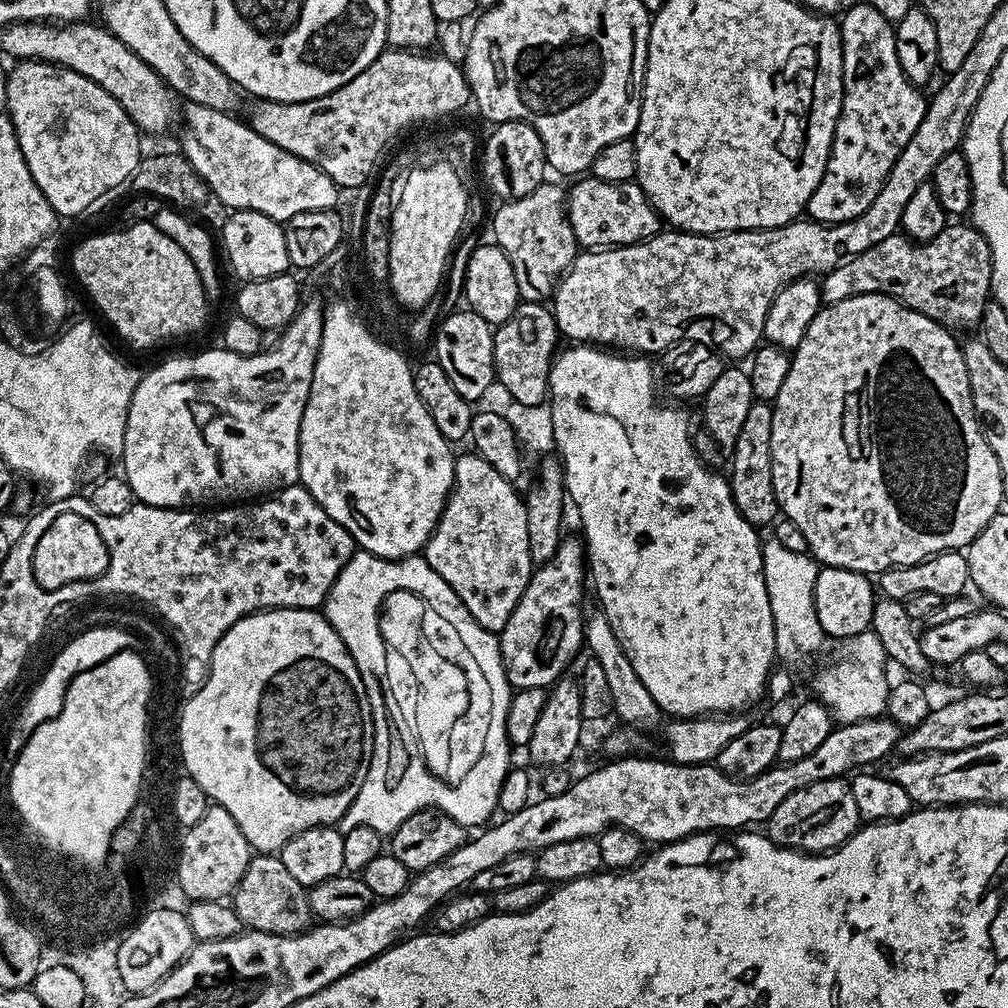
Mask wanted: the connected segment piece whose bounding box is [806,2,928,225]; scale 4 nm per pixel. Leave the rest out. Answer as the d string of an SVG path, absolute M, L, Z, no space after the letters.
M856 2L852 7L844 9L839 25L840 41L844 51L844 97L840 117L836 119L832 151L828 153L824 176L818 182L806 209L811 219L828 225L856 219L874 202L890 174L890 166L894 166L906 142L914 138L914 130L918 130L918 122L922 122L928 109L928 100L920 93L923 91L910 83L906 74L902 74L893 21L878 14L874 6L866 2Z

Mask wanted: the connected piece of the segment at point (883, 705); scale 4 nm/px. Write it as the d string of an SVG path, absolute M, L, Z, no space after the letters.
M869 630L857 636L849 636L841 644L844 645L837 656L830 657L829 664L822 665L812 680L815 699L828 705L832 710L833 721L840 724L853 724L885 715L888 710L890 679L884 669L886 657L882 642Z

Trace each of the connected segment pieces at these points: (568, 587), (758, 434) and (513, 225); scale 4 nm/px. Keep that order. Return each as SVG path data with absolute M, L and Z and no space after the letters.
M561 539L554 558L533 571L510 622L498 634L502 666L513 689L551 689L585 647L586 548L576 540Z
M754 402L742 422L742 430L738 430L738 438L730 446L732 452L732 501L738 506L738 514L746 518L752 527L763 530L764 527L775 525L781 515L780 503L774 494L774 470L772 469L772 455L770 454L770 430L772 429L772 405L768 402Z
M546 180L530 194L524 195L520 199L505 201L499 206L500 208L492 220L493 241L505 252L510 264L512 264L521 301L543 303L553 295L556 277L567 271L573 258L580 252L577 239L574 238L573 227L570 226L568 220L566 190L552 184L550 180Z

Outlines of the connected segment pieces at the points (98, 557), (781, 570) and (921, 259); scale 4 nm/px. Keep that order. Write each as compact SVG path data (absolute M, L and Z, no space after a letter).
M67 508L67 510L56 512L52 523L45 525L44 532L40 533L36 544L32 546L30 562L33 564L32 580L38 583L42 590L53 592L74 582L98 580L110 566L110 552L104 542L99 524L93 519L89 519L84 512L77 511L77 508Z
M775 538L765 539L760 553L762 554L766 594L770 598L770 614L774 618L777 657L808 656L811 652L822 651L826 637L822 630L822 622L818 622L818 614L814 608L814 584L818 582L821 565L808 552L794 554L794 550L786 550L786 546L782 546L782 542L778 542Z
M952 222L938 238L924 244L917 244L903 234L885 238L872 249L845 259L820 284L824 304L871 292L881 292L945 326L979 325L993 295L992 251L984 235L971 223Z

